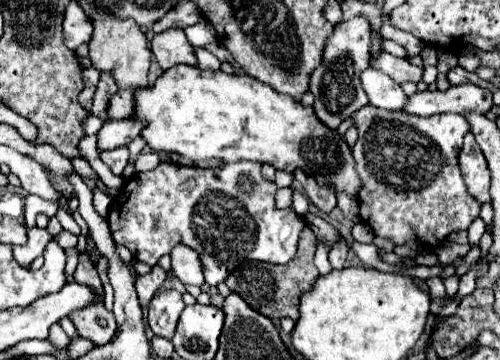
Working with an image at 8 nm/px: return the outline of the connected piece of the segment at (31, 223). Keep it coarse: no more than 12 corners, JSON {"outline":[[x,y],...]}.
{"outline":[[37,195],[25,197],[27,229],[35,227],[37,213],[57,215],[57,205]]}

